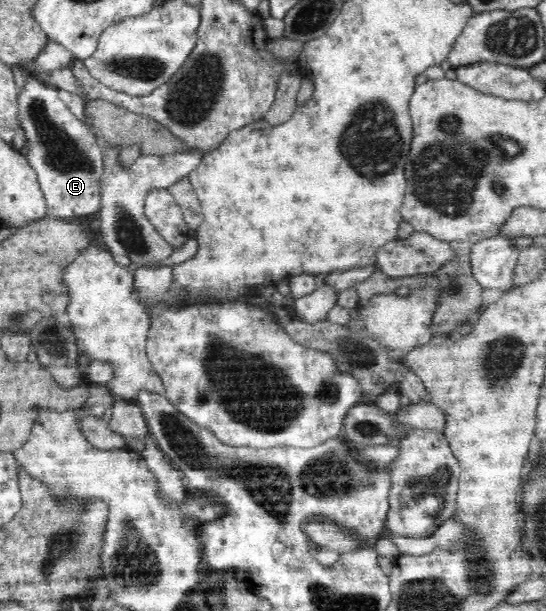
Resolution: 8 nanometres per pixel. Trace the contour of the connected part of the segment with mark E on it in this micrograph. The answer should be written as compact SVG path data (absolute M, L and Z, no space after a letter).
M31 73L26 74L18 101L18 124L25 130L30 147L26 158L44 191L46 215L62 220L82 220L97 215L101 207L101 177L104 175L105 160L103 148L89 125L68 109L55 86L42 82Z

